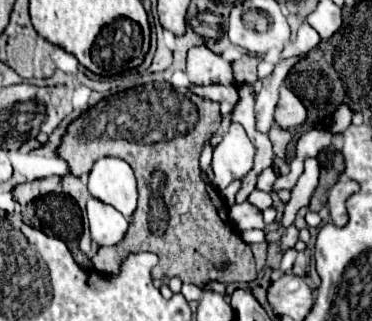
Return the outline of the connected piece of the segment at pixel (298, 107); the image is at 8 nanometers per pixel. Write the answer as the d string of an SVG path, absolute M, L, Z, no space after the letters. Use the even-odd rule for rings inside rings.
M283 85L281 97L277 103L277 111L275 111L275 123L281 129L293 131L295 127L299 127L305 121L305 117L307 117L307 113L305 113L305 107L299 101L299 97L287 85Z

